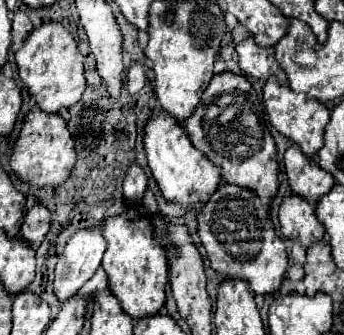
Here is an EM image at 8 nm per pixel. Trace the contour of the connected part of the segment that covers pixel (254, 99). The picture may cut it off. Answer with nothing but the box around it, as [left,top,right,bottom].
[182,71,278,199]

